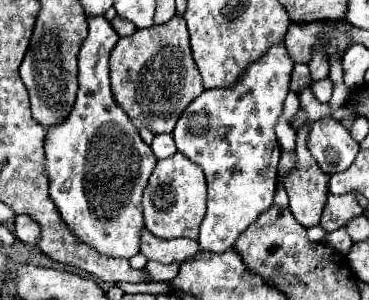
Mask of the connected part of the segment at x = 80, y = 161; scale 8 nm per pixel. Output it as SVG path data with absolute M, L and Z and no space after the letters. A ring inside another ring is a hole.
M105 16L89 18L89 34L79 50L79 92L77 102L63 124L57 124L47 130L45 136L45 154L47 154L47 176L49 176L49 194L61 212L65 224L83 240L93 246L97 252L113 258L131 258L139 252L139 236L143 228L143 208L141 194L147 186L147 180L157 164L151 148L141 140L137 128L131 124L129 116L115 104L109 88L109 54L115 48L119 36L111 28Z

